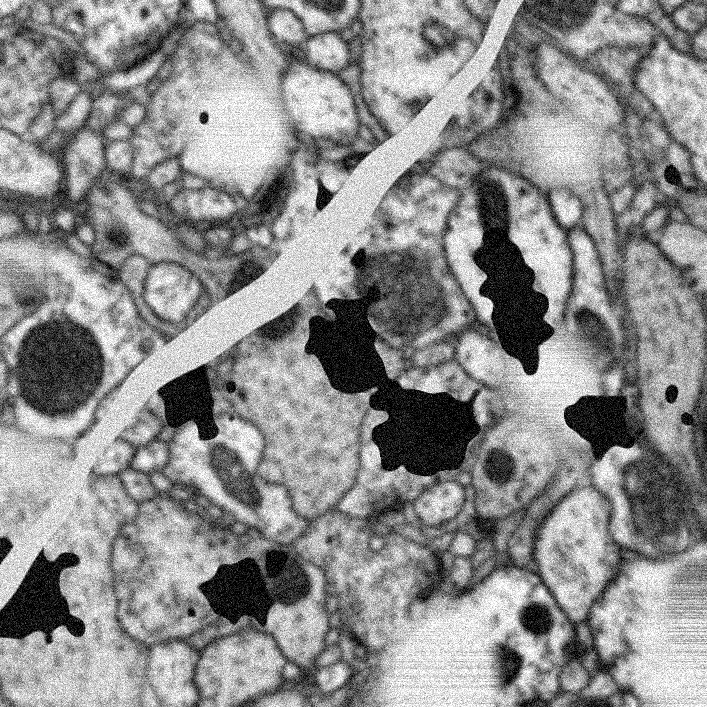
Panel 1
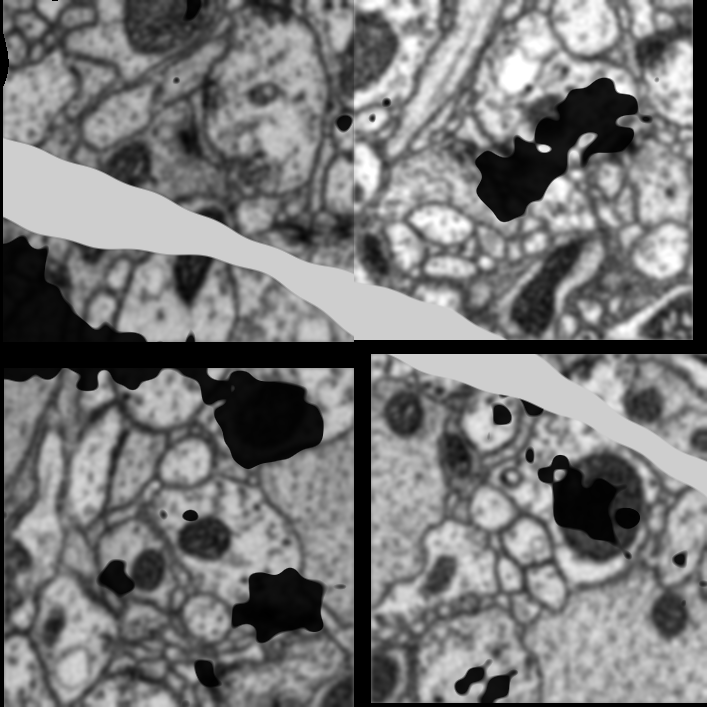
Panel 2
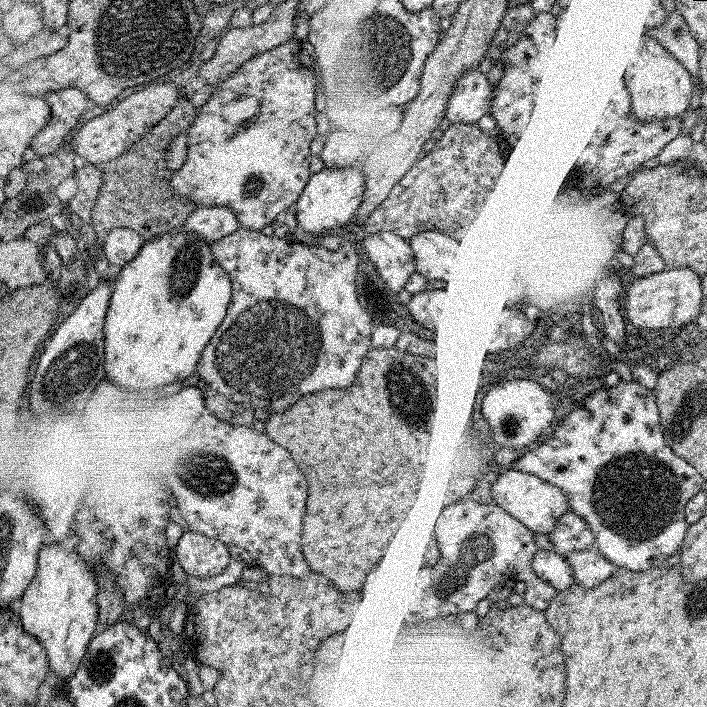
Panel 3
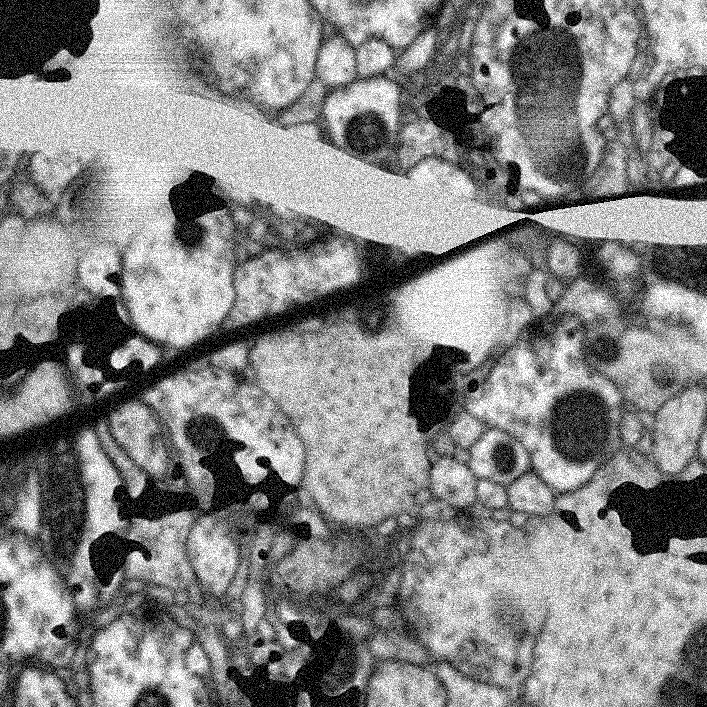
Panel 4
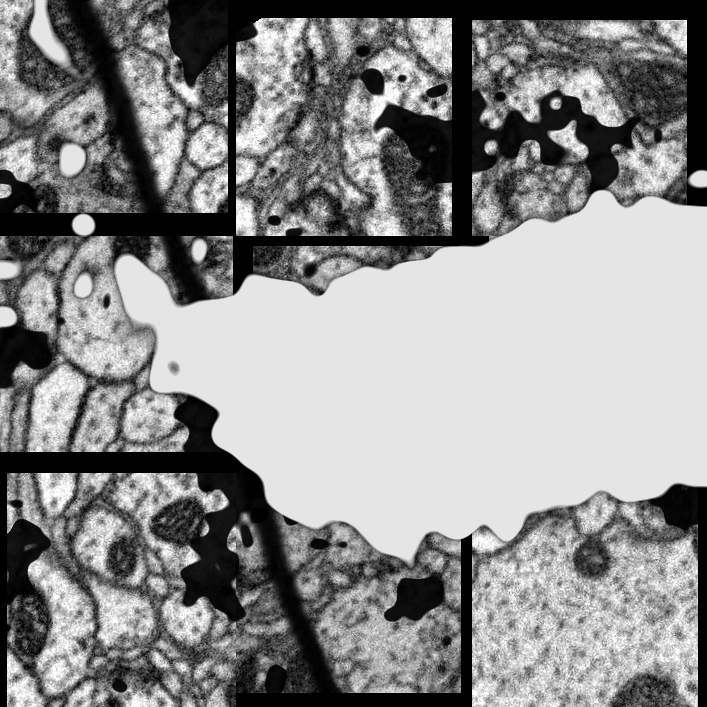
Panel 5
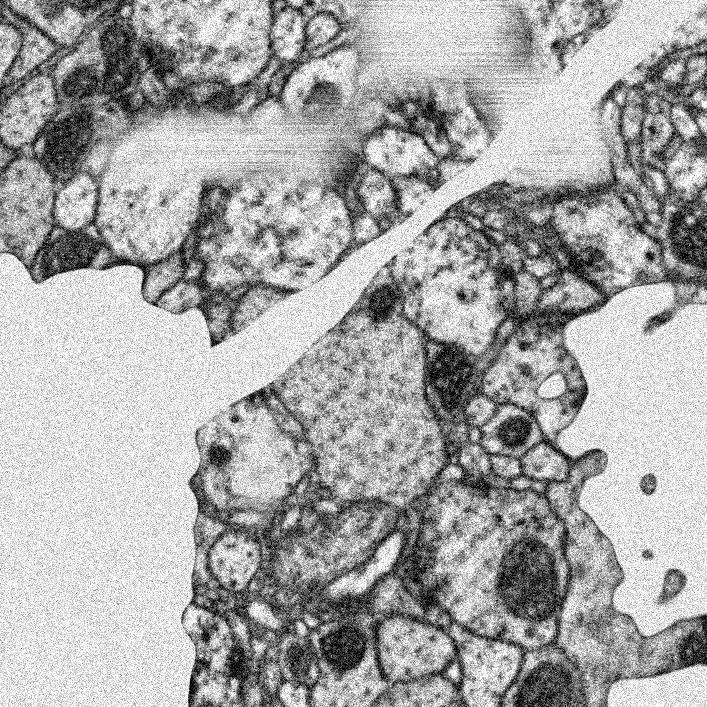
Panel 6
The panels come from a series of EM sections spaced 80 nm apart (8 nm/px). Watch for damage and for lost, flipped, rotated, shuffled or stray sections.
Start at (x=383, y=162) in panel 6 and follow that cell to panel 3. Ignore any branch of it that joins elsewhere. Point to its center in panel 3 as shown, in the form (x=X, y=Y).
(x=438, y=257)

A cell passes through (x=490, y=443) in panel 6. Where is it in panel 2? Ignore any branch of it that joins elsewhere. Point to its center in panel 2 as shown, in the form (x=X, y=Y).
(x=524, y=541)

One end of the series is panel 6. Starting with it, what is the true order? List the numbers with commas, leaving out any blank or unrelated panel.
6, 4, 5, 2, 1, 3

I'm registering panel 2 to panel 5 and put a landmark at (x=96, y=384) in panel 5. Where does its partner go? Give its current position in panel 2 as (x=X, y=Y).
(x=145, y=416)

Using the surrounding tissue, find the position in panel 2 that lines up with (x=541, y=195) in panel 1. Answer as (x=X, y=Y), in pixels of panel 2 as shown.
(x=144, y=271)

